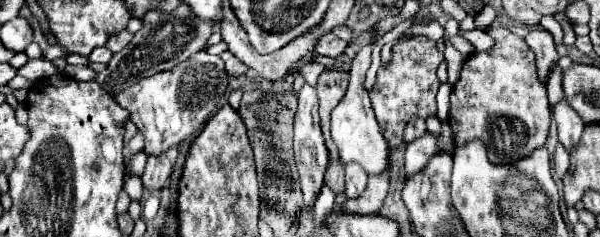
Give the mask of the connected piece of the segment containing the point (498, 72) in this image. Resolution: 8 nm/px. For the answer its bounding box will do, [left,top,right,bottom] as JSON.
[449,27,551,163]

